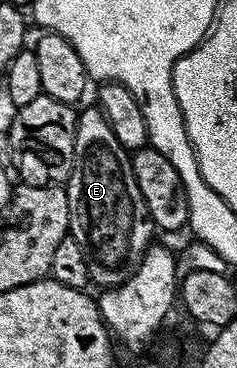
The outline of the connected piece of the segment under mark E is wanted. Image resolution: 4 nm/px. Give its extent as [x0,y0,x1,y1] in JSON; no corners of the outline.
[66,109,154,285]

